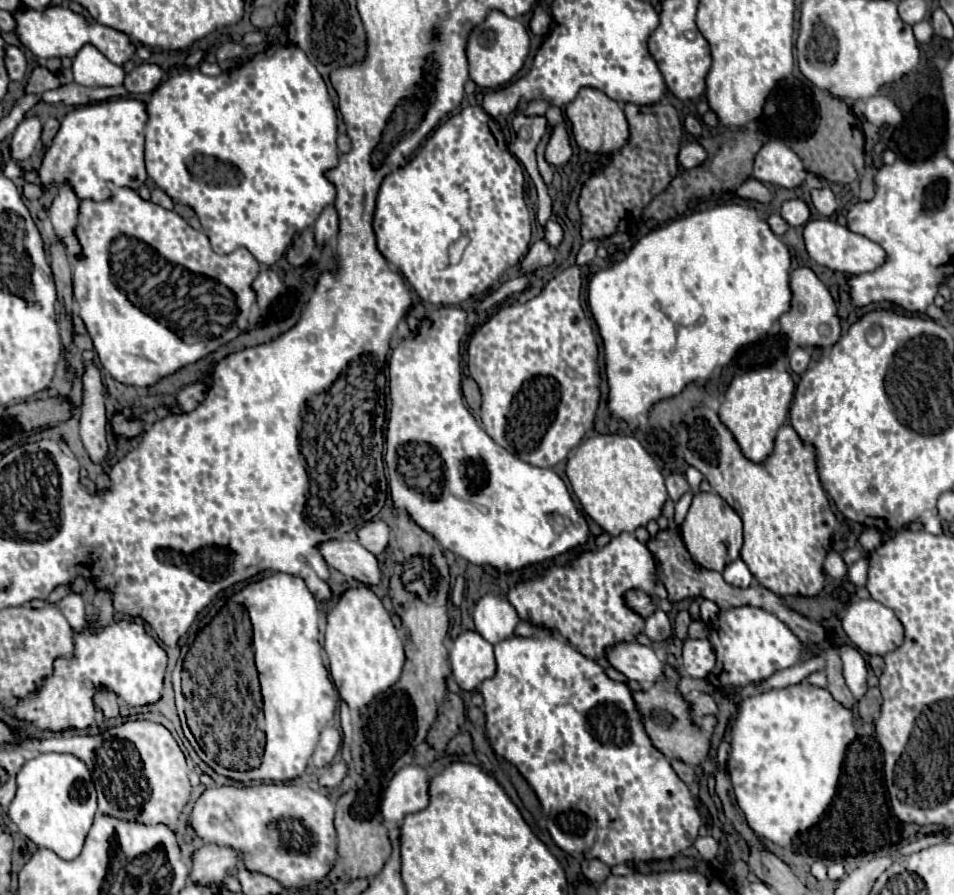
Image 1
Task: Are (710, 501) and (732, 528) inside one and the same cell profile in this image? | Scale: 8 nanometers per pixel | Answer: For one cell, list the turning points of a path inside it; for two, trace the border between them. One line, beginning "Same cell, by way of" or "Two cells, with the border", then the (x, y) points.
Same cell, by way of (723, 521)

